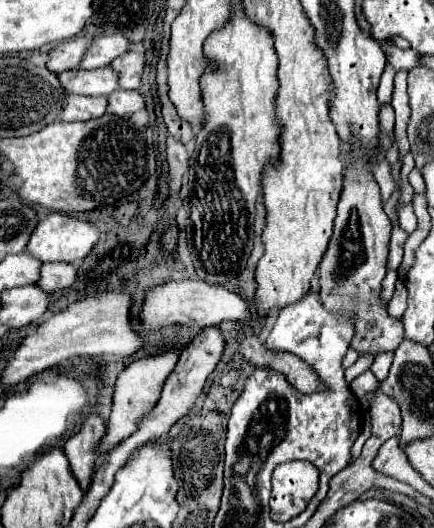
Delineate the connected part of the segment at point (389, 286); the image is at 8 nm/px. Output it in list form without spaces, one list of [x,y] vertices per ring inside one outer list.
[[[397,270],[387,272],[387,276],[383,278],[383,290],[381,290],[383,304],[389,304],[389,300],[393,298],[393,292],[395,292],[395,282],[397,282]]]

